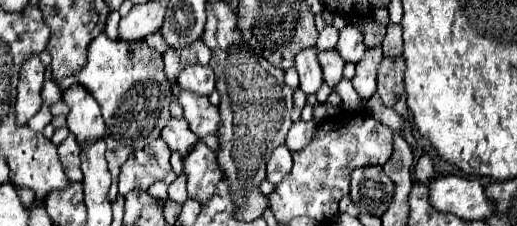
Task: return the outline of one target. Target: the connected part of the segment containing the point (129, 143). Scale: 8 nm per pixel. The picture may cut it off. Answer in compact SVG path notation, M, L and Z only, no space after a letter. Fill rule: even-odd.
M100 34L88 46L86 66L68 78L60 78L58 82L62 92L72 84L84 86L102 108L102 116L106 122L104 142L108 146L106 160L112 172L108 198L110 202L114 202L118 196L118 168L134 150L146 146L152 138L158 138L164 122L168 122L170 118L170 84L164 76L162 54L150 48L144 40L124 42L110 40L106 34Z

